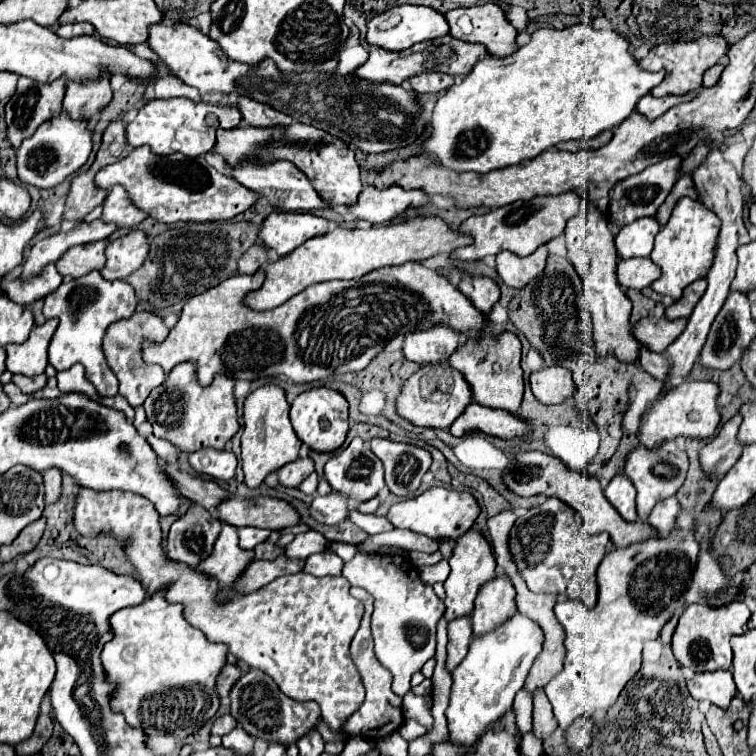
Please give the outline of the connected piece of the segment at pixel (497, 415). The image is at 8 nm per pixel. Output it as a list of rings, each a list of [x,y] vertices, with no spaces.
[[[470,403],[464,413],[450,425],[450,433],[454,437],[462,437],[466,433],[480,431],[484,435],[494,435],[500,439],[512,439],[526,435],[530,431],[530,423],[520,417],[512,417],[502,409],[488,409],[476,403]]]

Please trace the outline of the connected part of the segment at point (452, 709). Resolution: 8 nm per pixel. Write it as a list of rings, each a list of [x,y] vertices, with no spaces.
[[[520,613],[512,615],[494,631],[476,635],[472,639],[472,643],[468,645],[468,655],[450,673],[452,691],[446,719],[452,743],[472,745],[472,741],[476,741],[478,735],[482,735],[492,721],[500,719],[512,707],[516,693],[524,685],[524,677],[542,651],[542,641],[544,635],[540,625]]]

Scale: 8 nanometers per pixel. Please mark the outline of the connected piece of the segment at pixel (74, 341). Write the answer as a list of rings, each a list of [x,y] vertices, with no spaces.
[[[92,271],[80,279],[64,281],[54,293],[50,293],[44,301],[44,315],[58,317],[60,325],[48,347],[48,363],[56,371],[66,371],[74,363],[84,365],[86,379],[94,385],[100,397],[118,395],[118,379],[106,363],[106,355],[102,351],[102,339],[106,329],[120,321],[130,319],[136,311],[136,295],[134,289],[126,281],[104,281],[98,271]]]

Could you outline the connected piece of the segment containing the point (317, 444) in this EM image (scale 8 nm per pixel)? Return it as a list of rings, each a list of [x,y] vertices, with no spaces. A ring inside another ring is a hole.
[[[328,387],[310,389],[296,397],[290,409],[290,421],[292,429],[298,435],[302,443],[306,443],[312,451],[318,453],[332,453],[338,447],[342,447],[346,433],[348,433],[348,401],[338,391],[332,391]]]

